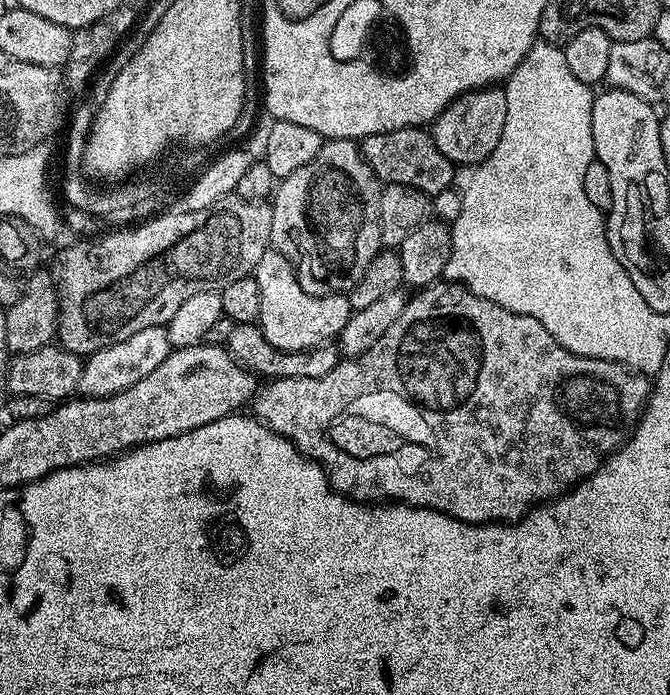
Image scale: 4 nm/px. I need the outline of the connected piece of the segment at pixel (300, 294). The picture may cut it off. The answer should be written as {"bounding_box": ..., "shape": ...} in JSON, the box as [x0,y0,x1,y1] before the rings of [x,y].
{"bounding_box":[253,252,353,353],"shape":[[[264,252],[253,276],[258,282],[262,299],[258,326],[271,347],[281,352],[302,353],[331,343],[339,337],[342,327],[353,314],[347,295],[312,297],[304,292],[293,263],[281,252]]]}

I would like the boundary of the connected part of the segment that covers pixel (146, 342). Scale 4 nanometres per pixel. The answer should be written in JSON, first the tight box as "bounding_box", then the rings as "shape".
{"bounding_box":[78,327,173,400],"shape":[[[167,327],[142,329],[122,342],[114,342],[87,357],[80,365],[78,392],[81,397],[102,400],[119,392],[125,392],[134,382],[142,382],[146,374],[151,374],[162,366],[162,362],[173,351],[168,341]]]}

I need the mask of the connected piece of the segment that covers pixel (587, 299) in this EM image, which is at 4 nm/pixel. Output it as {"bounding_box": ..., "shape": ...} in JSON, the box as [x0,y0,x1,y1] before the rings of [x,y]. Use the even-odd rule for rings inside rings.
{"bounding_box":[444,42,646,360],"shape":[[[547,42],[533,44],[531,50],[526,54],[526,58],[522,58],[522,62],[518,62],[518,66],[508,75],[508,79],[503,81],[502,87],[506,94],[506,126],[502,126],[502,138],[498,138],[498,146],[494,146],[494,154],[490,154],[490,158],[486,158],[479,166],[456,168],[454,188],[455,191],[460,191],[460,213],[457,214],[456,221],[451,221],[450,224],[452,249],[450,258],[446,262],[444,276],[449,281],[464,285],[474,294],[478,294],[506,310],[526,314],[530,318],[542,322],[542,326],[548,324],[548,320],[556,320],[556,316],[560,316],[560,328],[568,328],[568,332],[576,332],[576,328],[580,328],[580,332],[592,332],[592,336],[588,336],[588,344],[580,344],[580,348],[588,348],[588,352],[592,352],[590,358],[600,358],[600,352],[604,352],[604,360],[609,360],[611,356],[636,356],[636,352],[632,352],[632,348],[628,348],[628,340],[624,340],[624,344],[620,344],[620,324],[624,324],[624,328],[628,328],[628,316],[636,316],[636,312],[644,312],[646,304],[640,304],[640,300],[636,300],[636,296],[632,296],[632,288],[628,288],[630,278],[626,274],[626,270],[622,270],[622,266],[618,262],[618,258],[614,258],[610,246],[604,248],[605,242],[608,241],[605,213],[600,212],[598,206],[594,206],[594,202],[590,202],[590,198],[586,198],[586,190],[582,190],[582,178],[586,174],[586,166],[590,166],[590,162],[596,159],[594,136],[592,130],[580,128],[580,124],[566,124],[566,110],[556,108],[556,52],[560,48],[561,45]],[[572,204],[576,204],[576,216],[568,216],[568,212],[572,212]],[[540,232],[544,232],[544,236],[548,236],[548,240],[552,240],[552,236],[556,236],[556,232],[560,232],[560,260],[556,260],[556,244],[552,244],[552,256],[548,256],[548,244],[536,244],[536,236],[540,236]]]}

